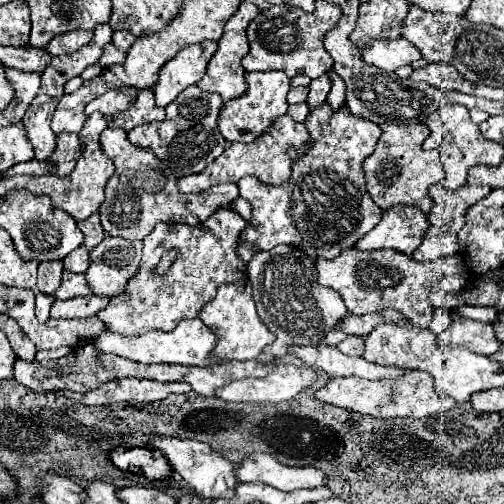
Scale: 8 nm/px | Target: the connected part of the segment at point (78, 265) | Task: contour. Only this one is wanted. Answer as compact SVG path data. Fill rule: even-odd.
M80 245L80 247L76 249L76 251L72 251L70 255L66 255L66 257L62 259L62 263L64 263L64 269L66 269L66 271L74 271L74 273L84 273L84 271L88 269L88 265L90 265L86 247L84 247L84 245Z

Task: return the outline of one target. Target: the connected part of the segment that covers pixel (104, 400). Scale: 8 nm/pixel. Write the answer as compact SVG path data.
M122 379L100 385L96 391L88 393L72 393L64 389L62 393L70 399L76 399L84 405L110 405L118 401L140 401L152 403L166 399L170 393L190 393L192 387L188 383L158 383L150 379Z

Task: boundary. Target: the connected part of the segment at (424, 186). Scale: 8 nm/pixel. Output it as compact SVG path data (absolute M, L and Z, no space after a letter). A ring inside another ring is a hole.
M424 123L412 125L382 125L382 135L374 153L364 161L366 171L366 189L372 201L382 209L390 209L396 205L418 207L426 215L432 211L430 187L444 179L444 167L440 163L440 155L434 151L424 151L422 143L428 137L428 127Z

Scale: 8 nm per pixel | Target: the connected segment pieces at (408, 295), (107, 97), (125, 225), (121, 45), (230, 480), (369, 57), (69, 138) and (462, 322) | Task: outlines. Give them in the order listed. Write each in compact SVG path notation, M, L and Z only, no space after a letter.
M354 247L344 249L336 259L318 259L316 269L318 269L320 285L338 291L352 315L396 309L416 327L424 327L424 329L430 327L434 317L430 295L436 289L458 291L460 287L466 285L466 279L470 277L470 271L460 255L448 255L436 261L420 263L392 249L358 251Z
M120 87L120 89L112 89L106 91L104 95L100 95L98 99L90 101L86 105L86 117L90 117L92 113L120 113L126 111L134 101L136 101L138 89L136 87Z
M104 129L102 135L102 151L114 163L116 171L106 183L106 199L100 207L100 223L106 233L124 237L128 241L144 239L156 223L186 223L186 225L200 225L204 223L214 211L228 207L238 197L236 183L224 183L210 187L208 191L196 195L182 195L176 187L176 177L162 161L146 149L134 147L126 133L120 129Z
M114 31L114 35L112 35L112 43L114 43L120 51L128 51L134 41L136 41L136 37L134 37L130 31Z
M154 437L152 447L160 449L166 459L172 463L174 471L184 477L184 481L204 499L232 499L236 489L236 463L224 459L220 453L210 449L206 443L192 441L192 439L168 439L168 437Z
M404 37L382 39L382 41L374 41L372 47L364 49L362 59L384 71L396 71L398 67L410 65L412 61L420 59L420 51Z
M58 133L56 135L56 149L50 155L50 161L56 163L56 171L52 171L58 177L66 177L74 167L76 159L80 157L80 139L76 133Z
M452 313L452 325L448 331L444 331L438 337L440 343L452 343L452 345L466 345L476 353L492 355L500 351L502 343L496 339L492 325L480 323L468 317L460 317L458 313Z

